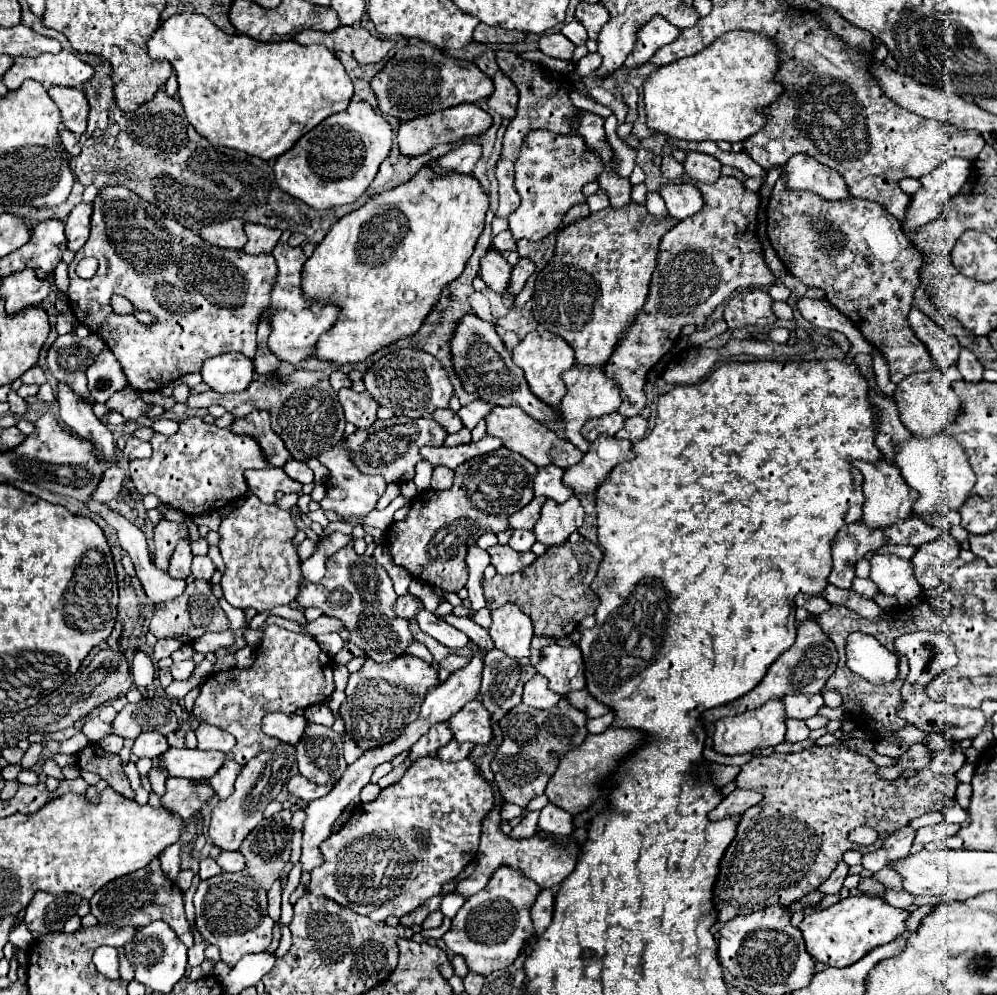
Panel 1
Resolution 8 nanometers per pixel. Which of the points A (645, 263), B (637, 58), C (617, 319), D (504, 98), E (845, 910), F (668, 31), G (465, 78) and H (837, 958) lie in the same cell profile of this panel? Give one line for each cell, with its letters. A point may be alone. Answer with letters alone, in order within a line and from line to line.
A C
B F
D
E H
G

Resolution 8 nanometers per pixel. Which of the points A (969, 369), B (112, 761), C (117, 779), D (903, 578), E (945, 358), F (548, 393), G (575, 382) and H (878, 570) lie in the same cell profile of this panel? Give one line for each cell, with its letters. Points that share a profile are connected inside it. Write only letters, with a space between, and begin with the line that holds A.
A
B C
D H
E
F
G

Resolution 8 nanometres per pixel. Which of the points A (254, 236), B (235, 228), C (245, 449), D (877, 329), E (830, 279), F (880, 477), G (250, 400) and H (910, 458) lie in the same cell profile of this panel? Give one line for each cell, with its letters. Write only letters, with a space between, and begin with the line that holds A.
A
B
C
D E
F
G
H

